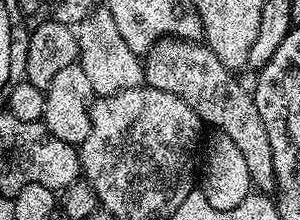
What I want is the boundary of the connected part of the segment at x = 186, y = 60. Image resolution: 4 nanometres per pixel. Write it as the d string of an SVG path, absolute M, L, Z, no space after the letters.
M166 36L152 44L148 52L144 53L143 67L148 87L175 94L175 98L183 98L183 102L195 110L202 125L209 127L210 124L210 129L227 134L227 138L235 142L235 147L242 152L247 162L247 174L251 174L253 188L258 193L276 193L275 160L263 118L259 118L259 110L250 89L245 89L237 81L238 77L227 66L223 66L219 58L215 58L212 50L195 40L178 40L175 36Z

